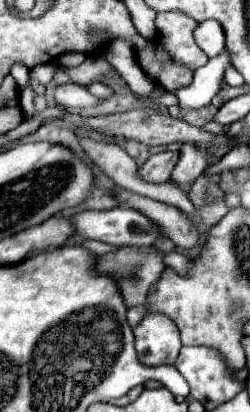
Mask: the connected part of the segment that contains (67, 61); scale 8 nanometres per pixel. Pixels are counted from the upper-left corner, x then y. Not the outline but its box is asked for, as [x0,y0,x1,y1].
[59,53,87,67]

